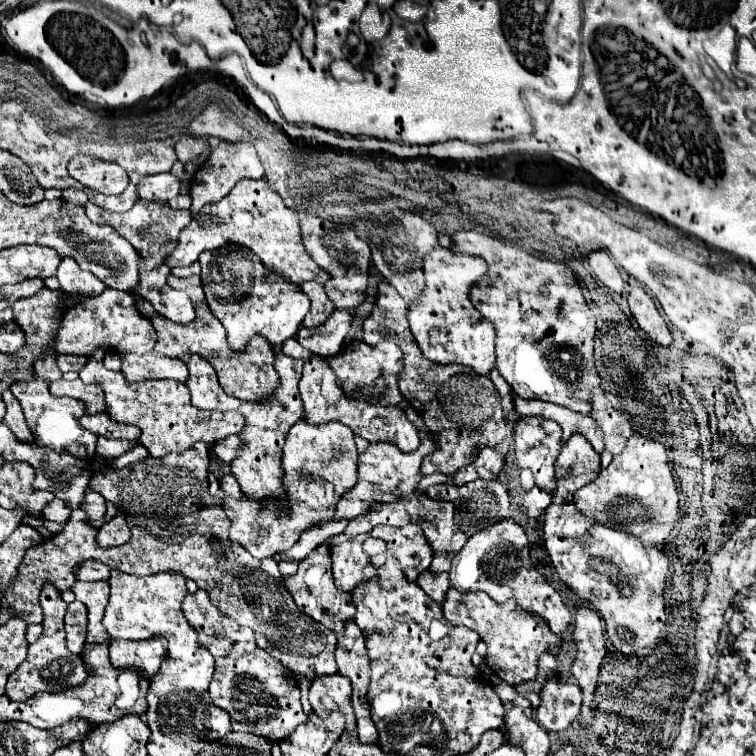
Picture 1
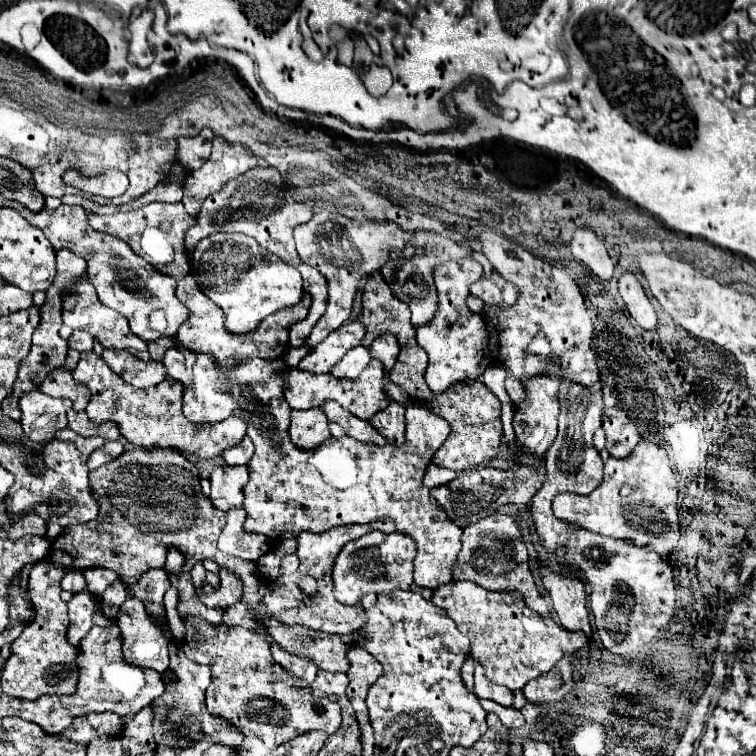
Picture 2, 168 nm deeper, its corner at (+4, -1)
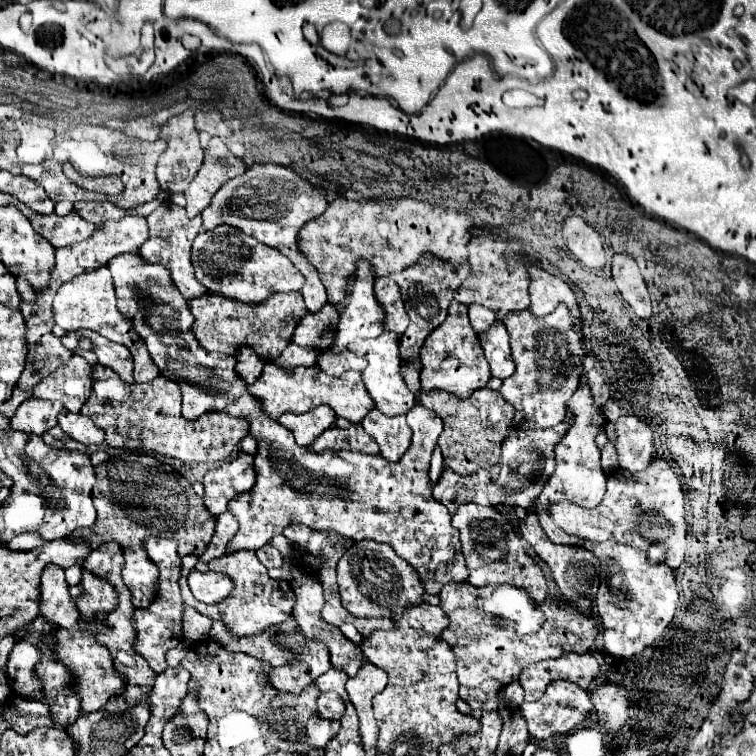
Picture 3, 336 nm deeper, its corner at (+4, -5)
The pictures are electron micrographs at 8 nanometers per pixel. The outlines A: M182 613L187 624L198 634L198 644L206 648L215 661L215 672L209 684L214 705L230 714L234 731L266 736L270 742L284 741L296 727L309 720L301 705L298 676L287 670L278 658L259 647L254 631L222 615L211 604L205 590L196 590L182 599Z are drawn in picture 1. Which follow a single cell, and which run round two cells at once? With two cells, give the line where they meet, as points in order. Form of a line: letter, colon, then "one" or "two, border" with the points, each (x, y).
A: one

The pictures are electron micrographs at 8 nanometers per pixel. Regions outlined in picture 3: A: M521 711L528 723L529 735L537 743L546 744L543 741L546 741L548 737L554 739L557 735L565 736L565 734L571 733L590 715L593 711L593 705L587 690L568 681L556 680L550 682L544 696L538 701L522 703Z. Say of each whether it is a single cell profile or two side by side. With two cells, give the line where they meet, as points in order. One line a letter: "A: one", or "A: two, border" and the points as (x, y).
A: one

